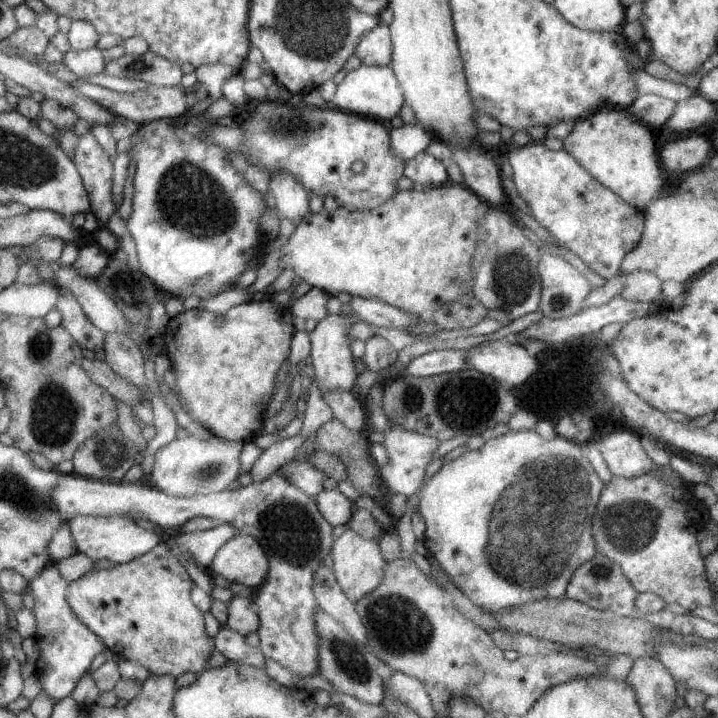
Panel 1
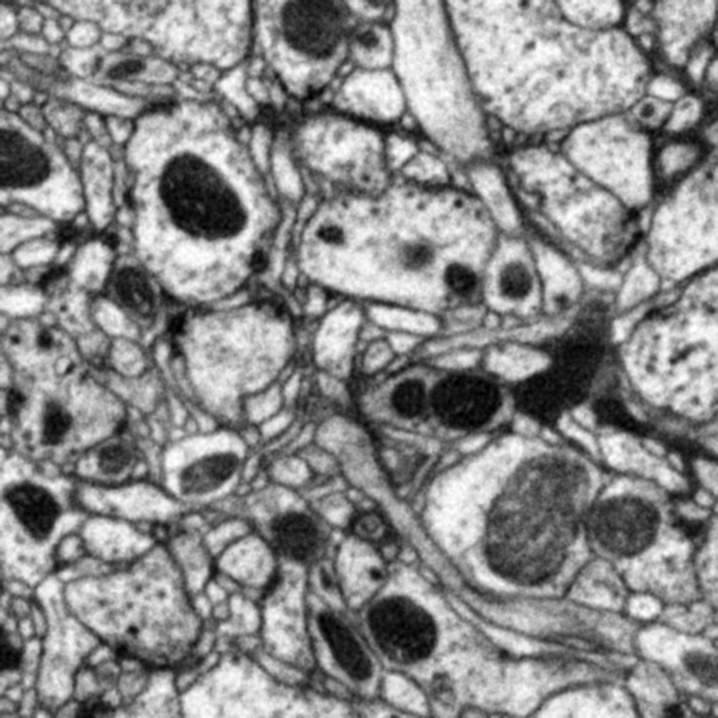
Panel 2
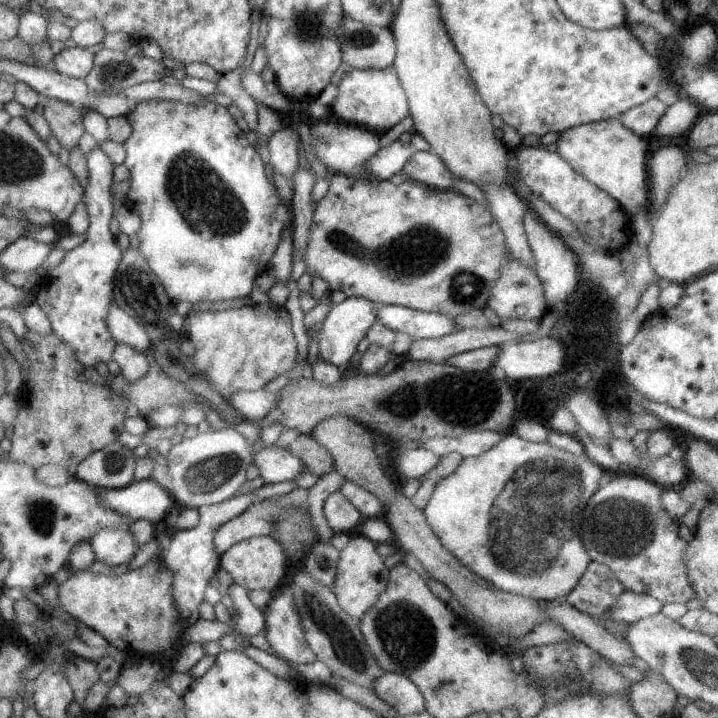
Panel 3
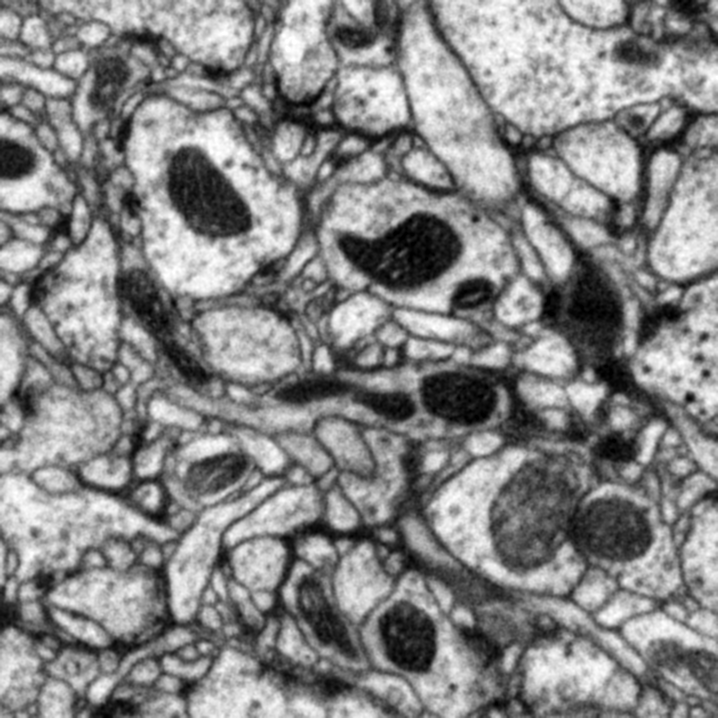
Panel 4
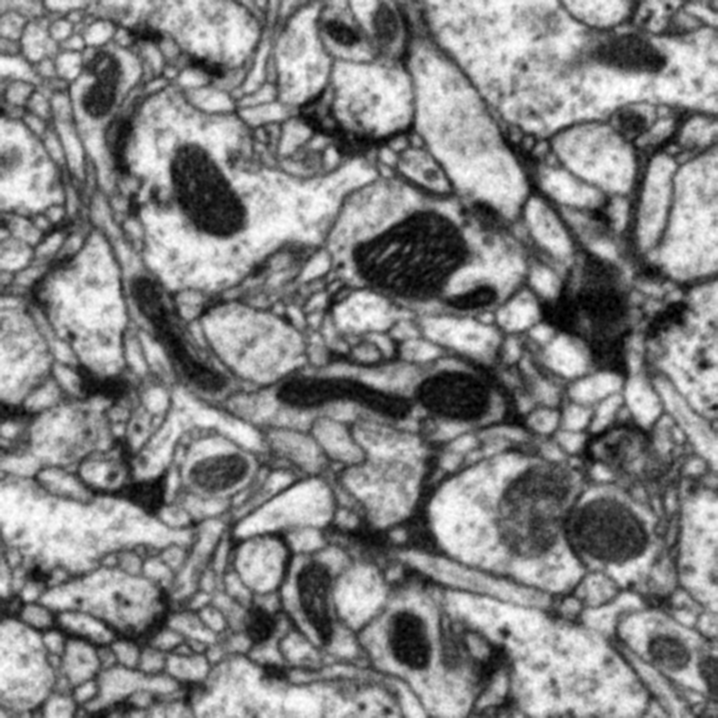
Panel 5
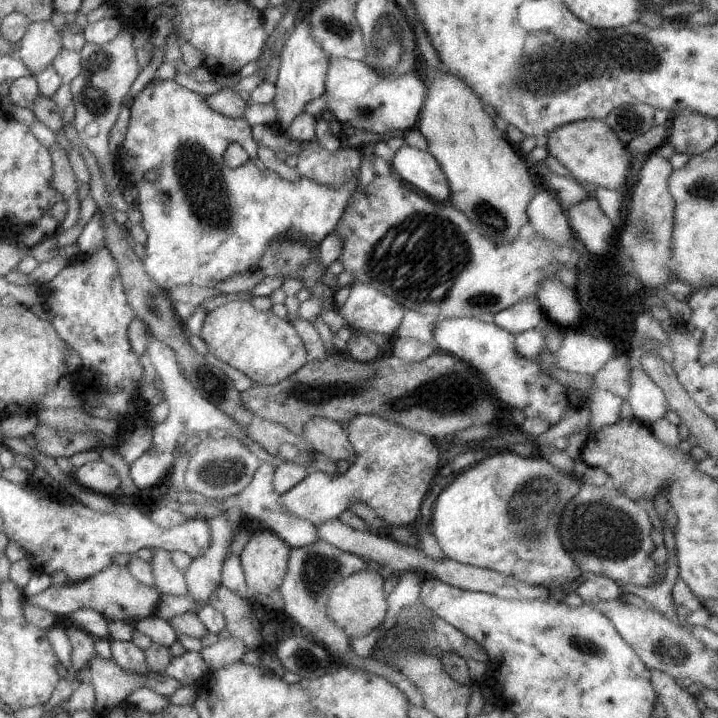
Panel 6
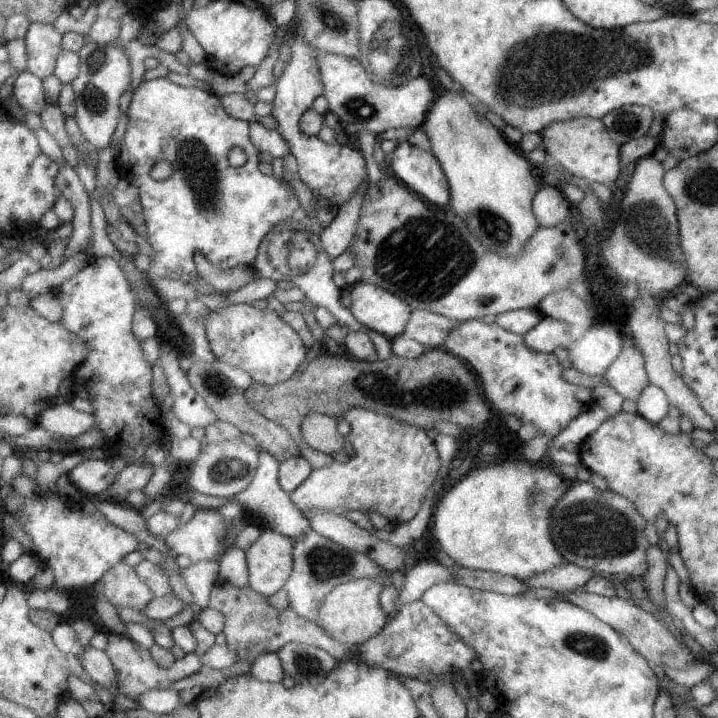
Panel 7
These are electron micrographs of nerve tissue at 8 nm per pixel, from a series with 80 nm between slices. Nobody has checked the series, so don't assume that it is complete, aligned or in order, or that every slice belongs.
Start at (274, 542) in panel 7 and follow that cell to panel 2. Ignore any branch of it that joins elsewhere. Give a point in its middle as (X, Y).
(250, 561)

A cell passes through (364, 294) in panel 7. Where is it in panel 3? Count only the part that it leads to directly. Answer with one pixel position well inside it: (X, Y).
(347, 322)

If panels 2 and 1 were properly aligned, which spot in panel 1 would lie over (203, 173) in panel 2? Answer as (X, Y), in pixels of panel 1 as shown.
(203, 173)

